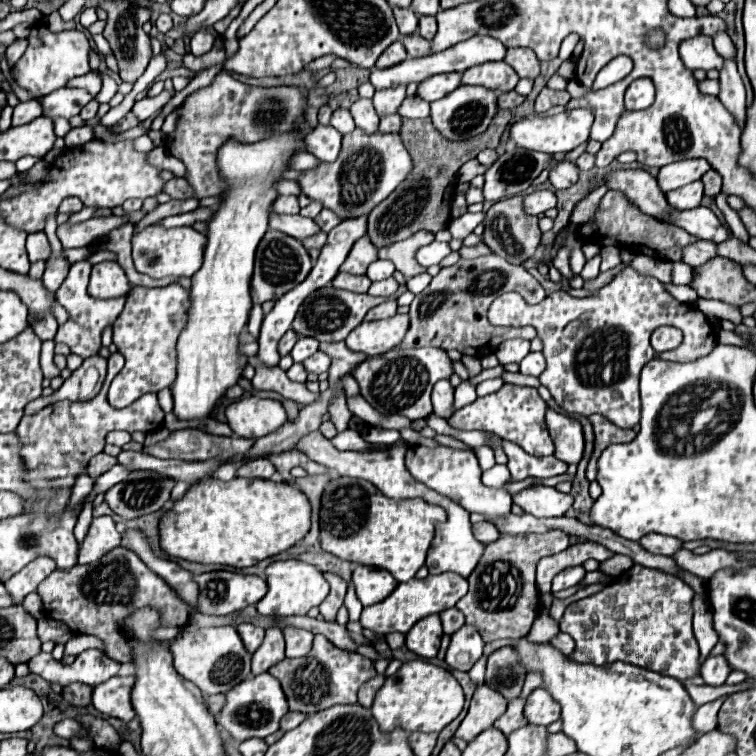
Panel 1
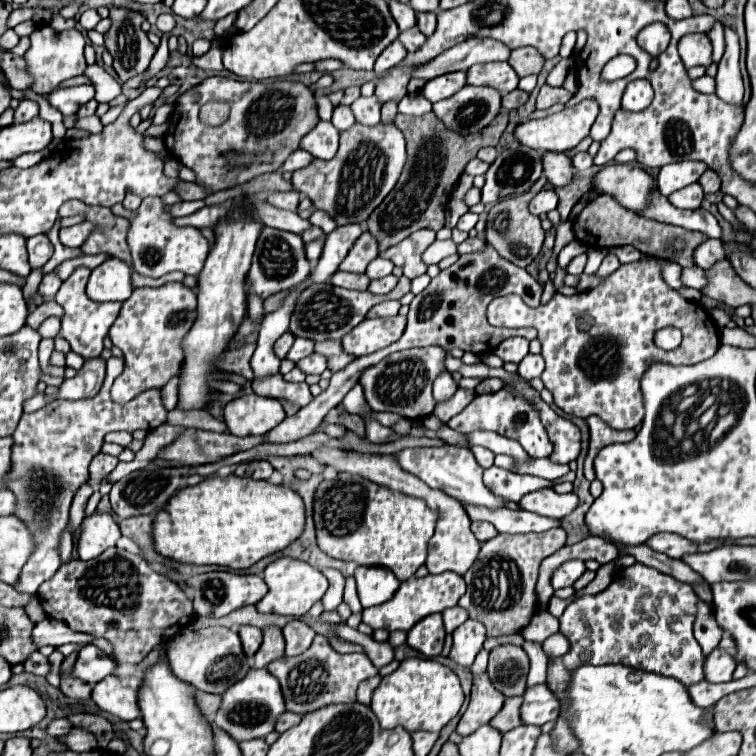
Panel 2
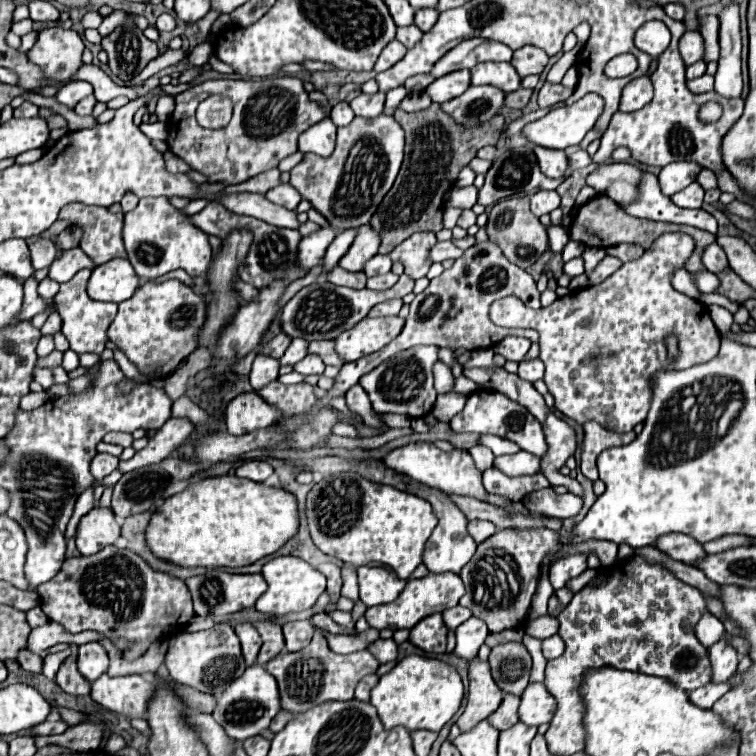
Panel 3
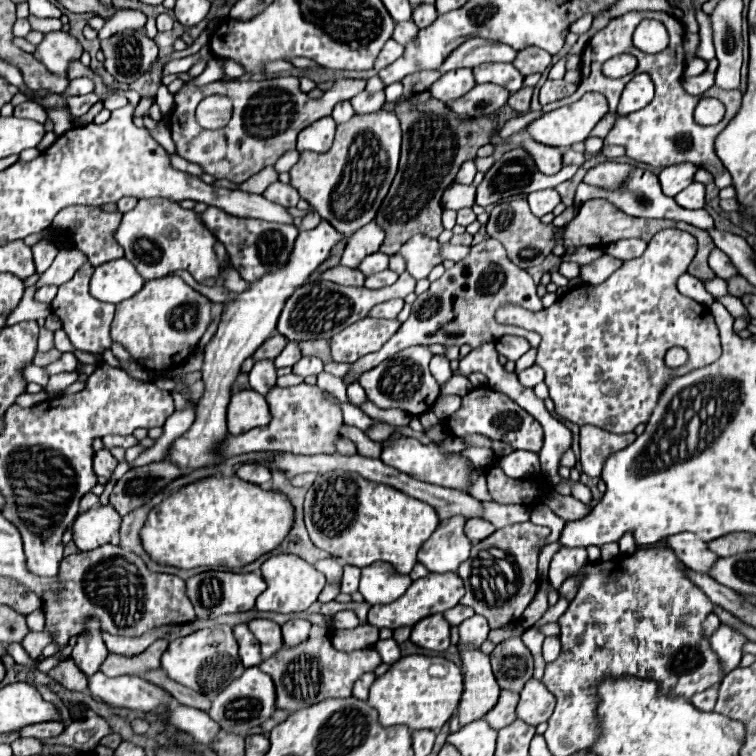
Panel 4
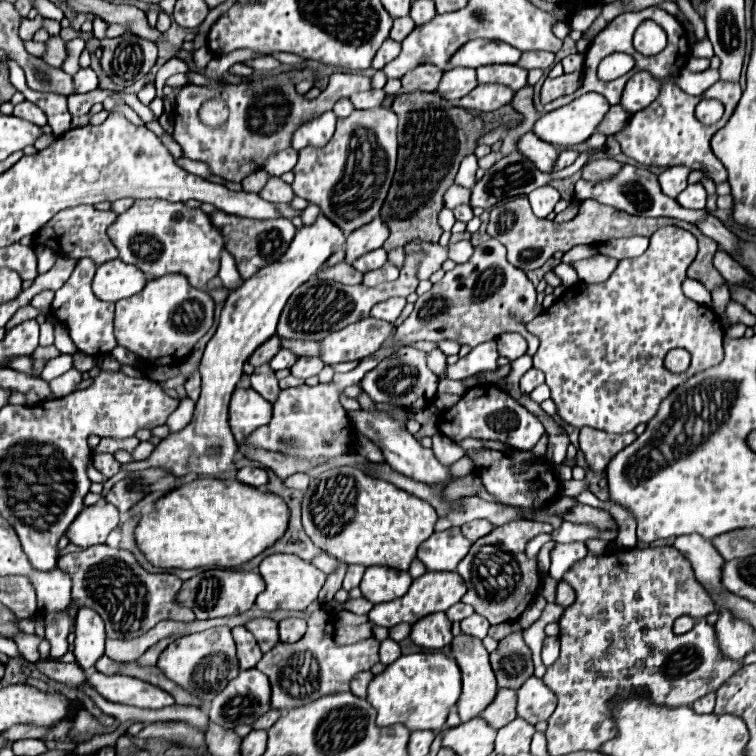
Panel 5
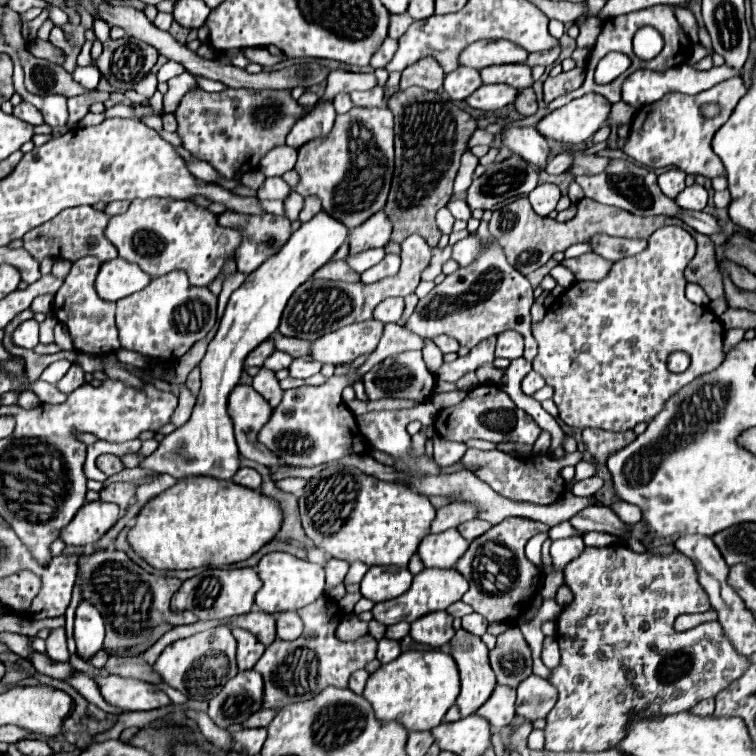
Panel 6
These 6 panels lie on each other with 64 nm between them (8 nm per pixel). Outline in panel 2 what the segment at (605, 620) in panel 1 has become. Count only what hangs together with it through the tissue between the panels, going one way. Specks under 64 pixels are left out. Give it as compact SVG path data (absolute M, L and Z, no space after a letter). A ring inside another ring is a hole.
M634 564L630 568L618 570L612 578L612 584L594 594L576 598L560 616L560 632L570 640L572 648L568 654L556 658L552 666L548 666L548 688L556 694L566 688L568 672L584 666L584 664L624 664L636 670L656 672L662 676L676 678L684 686L696 684L704 680L704 654L700 644L694 640L692 622L696 616L696 602L698 596L690 584L680 584L680 580L672 580L672 576L664 576L656 572L656 568L648 568L644 564Z

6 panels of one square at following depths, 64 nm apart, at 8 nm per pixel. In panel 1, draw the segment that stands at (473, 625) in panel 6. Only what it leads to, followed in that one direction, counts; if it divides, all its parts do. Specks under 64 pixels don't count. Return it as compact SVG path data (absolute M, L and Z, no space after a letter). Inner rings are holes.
M462 626L458 632L452 634L448 652L446 652L446 664L468 672L480 658L482 658L484 642L474 626Z

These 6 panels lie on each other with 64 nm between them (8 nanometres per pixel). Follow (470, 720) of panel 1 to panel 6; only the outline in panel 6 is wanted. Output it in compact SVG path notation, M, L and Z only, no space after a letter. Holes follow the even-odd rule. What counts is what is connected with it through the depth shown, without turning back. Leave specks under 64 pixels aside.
M458 630L450 640L450 654L456 660L462 678L456 706L462 716L470 716L496 688L496 676L488 664L488 648L480 636Z

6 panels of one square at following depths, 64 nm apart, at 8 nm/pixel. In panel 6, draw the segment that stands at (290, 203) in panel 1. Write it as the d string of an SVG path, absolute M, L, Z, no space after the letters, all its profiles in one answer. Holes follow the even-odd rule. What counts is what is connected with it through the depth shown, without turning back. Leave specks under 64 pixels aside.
M274 176L274 178L266 178L266 182L258 190L258 198L260 200L286 200L290 192L292 188L280 176Z

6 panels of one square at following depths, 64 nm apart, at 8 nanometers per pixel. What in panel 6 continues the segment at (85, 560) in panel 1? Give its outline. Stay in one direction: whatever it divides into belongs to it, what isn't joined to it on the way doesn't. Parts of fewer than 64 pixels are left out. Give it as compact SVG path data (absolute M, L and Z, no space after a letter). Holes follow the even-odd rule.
M88 502L80 508L76 520L62 528L60 538L68 546L92 546L118 522L118 512L118 506L112 502Z

